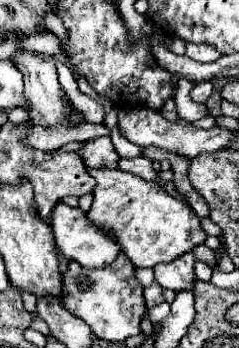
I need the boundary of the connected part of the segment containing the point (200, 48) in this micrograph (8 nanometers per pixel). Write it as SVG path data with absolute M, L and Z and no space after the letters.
M187 43L187 53L185 55L189 59L201 61L201 63L211 63L211 61L217 61L221 57L217 47L209 45L209 43Z

